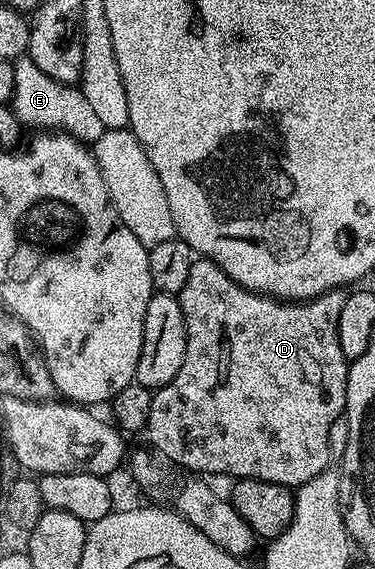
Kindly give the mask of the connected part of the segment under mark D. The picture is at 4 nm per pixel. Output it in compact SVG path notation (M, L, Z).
M197 258L189 270L189 279L185 281L185 286L179 291L178 297L187 327L185 362L181 362L181 370L177 370L175 377L165 387L154 389L153 406L149 406L149 422L145 429L145 436L151 439L150 447L162 459L180 469L188 468L191 471L188 473L191 474L206 474L208 477L231 476L230 478L240 480L264 480L292 490L299 489L303 483L326 471L332 463L330 460L333 455L330 446L330 427L344 415L347 406L349 361L345 354L341 354L341 342L337 338L337 322L341 318L341 309L345 306L348 293L343 288L335 288L332 292L322 292L320 296L314 296L312 300L288 302L261 292L251 292L248 288L233 282L233 278L229 278L229 274L225 274L225 270L221 270L221 266L217 266L212 260Z

